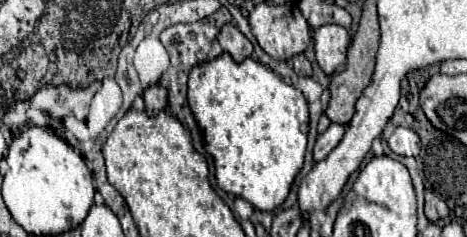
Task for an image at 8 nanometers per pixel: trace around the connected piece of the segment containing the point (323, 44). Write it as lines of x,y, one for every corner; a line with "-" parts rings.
335,23
321,25
313,31
313,41
315,41
317,63
327,75
331,75
337,67
345,65
349,47
349,33
345,27

